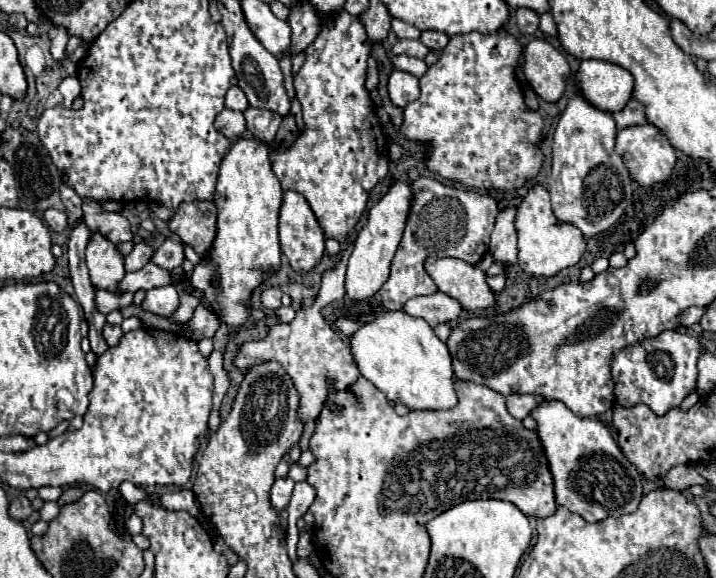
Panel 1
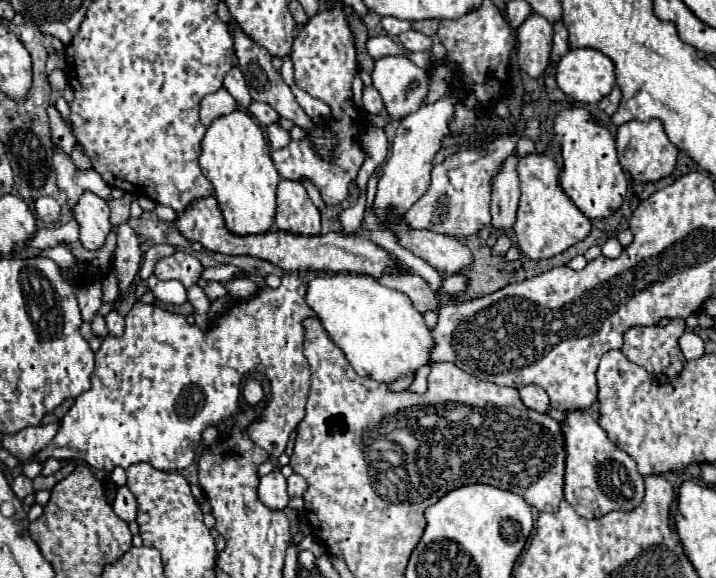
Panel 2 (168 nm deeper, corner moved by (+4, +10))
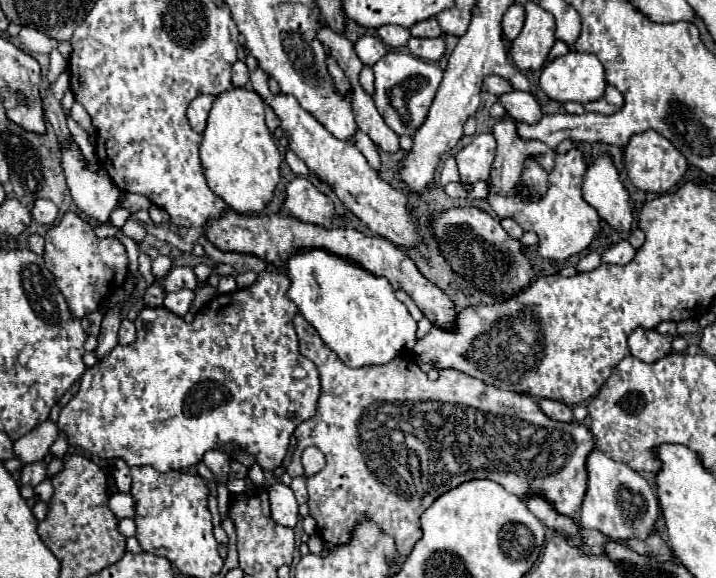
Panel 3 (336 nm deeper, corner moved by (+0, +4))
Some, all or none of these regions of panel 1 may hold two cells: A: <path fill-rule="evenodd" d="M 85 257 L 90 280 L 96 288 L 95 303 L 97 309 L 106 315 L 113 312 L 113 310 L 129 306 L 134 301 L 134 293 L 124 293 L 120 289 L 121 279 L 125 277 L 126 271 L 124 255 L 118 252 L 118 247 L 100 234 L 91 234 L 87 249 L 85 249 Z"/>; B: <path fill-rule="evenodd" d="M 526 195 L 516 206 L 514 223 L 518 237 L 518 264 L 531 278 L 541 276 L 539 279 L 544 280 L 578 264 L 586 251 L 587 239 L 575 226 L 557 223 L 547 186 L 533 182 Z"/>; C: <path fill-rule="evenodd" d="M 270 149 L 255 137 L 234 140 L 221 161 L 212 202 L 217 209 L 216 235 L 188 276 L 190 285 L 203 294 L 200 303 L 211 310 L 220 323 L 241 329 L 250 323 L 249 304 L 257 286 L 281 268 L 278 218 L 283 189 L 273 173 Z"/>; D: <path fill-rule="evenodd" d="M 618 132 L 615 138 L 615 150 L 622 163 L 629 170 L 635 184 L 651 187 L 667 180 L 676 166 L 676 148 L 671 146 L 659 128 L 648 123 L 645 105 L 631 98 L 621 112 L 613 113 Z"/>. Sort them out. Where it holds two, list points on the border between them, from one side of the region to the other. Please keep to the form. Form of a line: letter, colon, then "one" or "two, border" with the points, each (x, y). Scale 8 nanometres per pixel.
A: two, border (96, 291), (104, 289), (117, 295), (124, 294)
B: one
C: one
D: two, border (647, 123), (629, 125), (618, 130)

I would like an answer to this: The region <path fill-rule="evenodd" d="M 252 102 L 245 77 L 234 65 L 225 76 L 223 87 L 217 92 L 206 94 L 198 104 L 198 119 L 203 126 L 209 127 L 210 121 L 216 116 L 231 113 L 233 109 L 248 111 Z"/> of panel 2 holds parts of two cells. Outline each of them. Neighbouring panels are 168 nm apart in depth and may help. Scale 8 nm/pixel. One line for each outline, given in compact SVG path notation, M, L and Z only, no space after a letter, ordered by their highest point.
M234 65L229 69L229 72L227 72L225 76L223 87L227 89L229 94L233 96L233 99L237 101L240 110L248 111L252 98L245 77L243 77L243 73L241 73L241 69L239 69L239 65Z
M221 87L217 92L206 94L198 104L198 119L203 126L209 127L210 121L216 116L231 113L233 109L240 109L237 101L227 89Z

